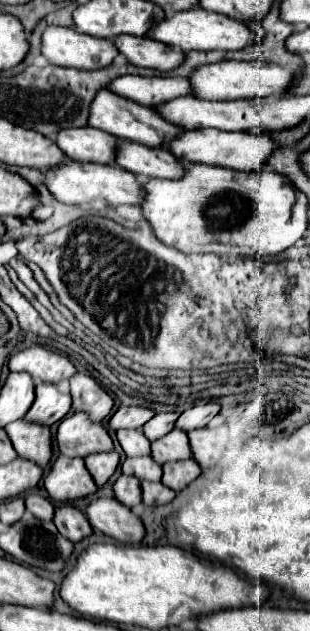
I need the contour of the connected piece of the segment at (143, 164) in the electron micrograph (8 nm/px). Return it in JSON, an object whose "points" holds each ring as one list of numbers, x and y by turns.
{"points":[[129,140,117,142,115,164,145,178,173,178,181,176,183,162,163,148,151,148]]}

